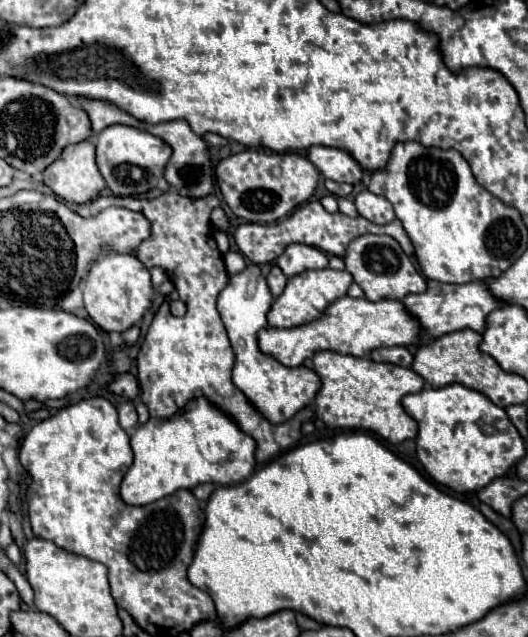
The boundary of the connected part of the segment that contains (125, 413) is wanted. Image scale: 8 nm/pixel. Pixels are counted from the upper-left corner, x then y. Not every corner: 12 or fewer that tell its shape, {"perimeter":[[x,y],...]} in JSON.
{"perimeter":[[132,402],[118,408],[120,426],[132,430],[138,422],[138,414]]}

